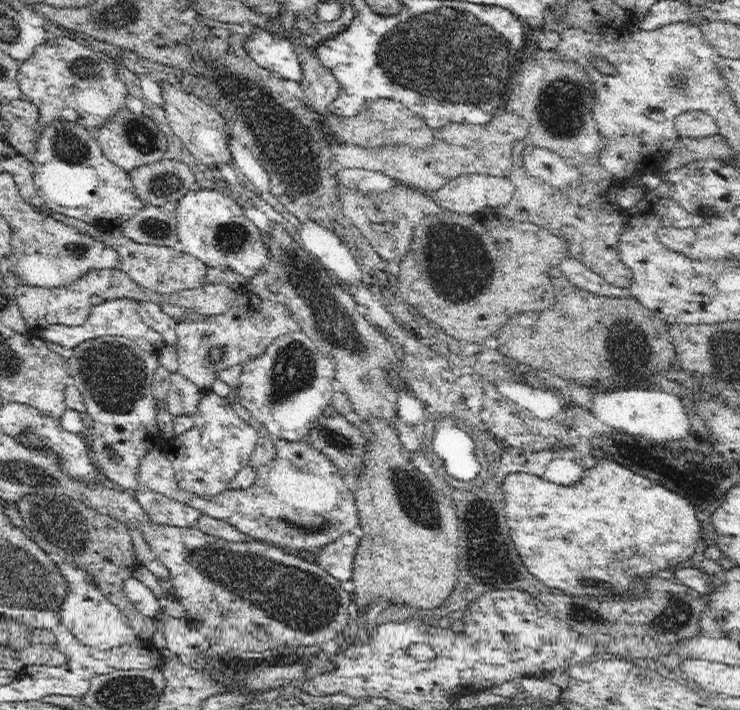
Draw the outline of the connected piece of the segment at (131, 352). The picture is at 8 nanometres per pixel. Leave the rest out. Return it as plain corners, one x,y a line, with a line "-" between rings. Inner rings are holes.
99,337
80,342
74,346
72,356
67,360
70,381
82,395
85,411
94,419
94,434
88,438
92,457
97,466
107,474
109,480
117,488
140,490
134,474
138,468
138,460
153,446
156,436
160,436
155,414
152,382
154,374
160,368
158,357
143,350
130,337

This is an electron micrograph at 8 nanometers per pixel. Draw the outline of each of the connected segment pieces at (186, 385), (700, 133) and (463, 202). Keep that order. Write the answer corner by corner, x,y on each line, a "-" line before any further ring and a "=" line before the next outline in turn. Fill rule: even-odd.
178,371
171,373
171,386
167,400
168,411
174,415
192,417
196,411
196,404
205,393
197,384
186,378
=
690,110
678,114
674,118
674,129
678,138
699,138
715,135
719,128
716,120
701,110
=
469,174
460,175
450,180
431,197
442,210
456,213
474,212
478,207
484,209
487,204
498,204
498,196
502,198
504,192
504,204
510,202
510,196
514,198
515,186
506,177
490,175

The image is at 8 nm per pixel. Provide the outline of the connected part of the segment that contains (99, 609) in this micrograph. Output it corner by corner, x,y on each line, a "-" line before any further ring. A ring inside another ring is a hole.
59,563
59,568
69,581
69,588
71,588
69,597
61,606
61,619
66,628
72,630
84,644
88,646
96,644
100,648
106,648
106,646
114,648
114,646
132,642
136,638
126,614
106,600
102,593
98,593
98,589
94,587
94,583
88,579
84,571
76,569
77,567
70,563

